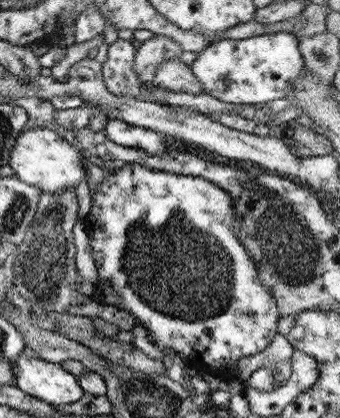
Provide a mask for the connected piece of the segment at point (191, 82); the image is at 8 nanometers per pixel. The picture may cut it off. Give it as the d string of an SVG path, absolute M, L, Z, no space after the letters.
M178 57L157 65L152 78L154 85L172 92L188 92L194 95L203 92L203 86L193 75L191 68L179 61Z

